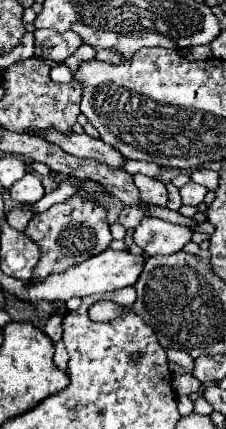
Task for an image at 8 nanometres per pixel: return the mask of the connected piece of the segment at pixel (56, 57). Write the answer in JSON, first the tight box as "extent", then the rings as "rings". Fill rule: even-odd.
{"extent":[35,29,83,63],"rings":[[[35,29],[35,57],[51,63],[63,63],[83,43],[73,31],[55,33],[49,29]]]}

